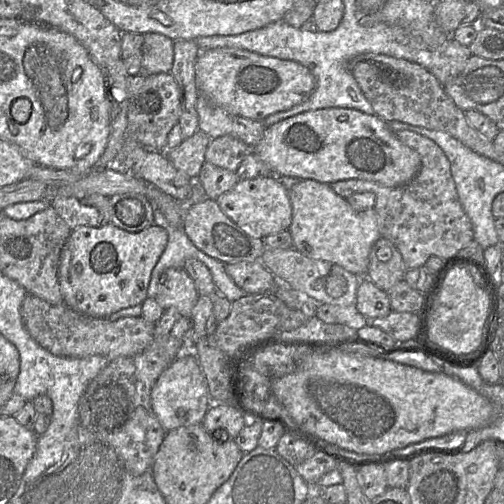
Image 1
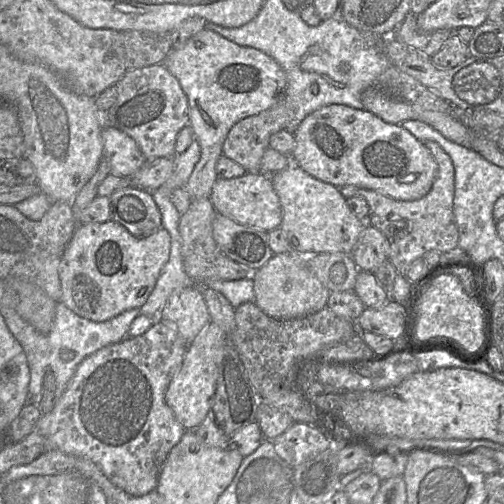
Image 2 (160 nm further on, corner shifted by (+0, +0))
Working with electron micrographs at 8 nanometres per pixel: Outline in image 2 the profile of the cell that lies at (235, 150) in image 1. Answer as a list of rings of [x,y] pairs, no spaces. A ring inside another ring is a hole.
[[[282,94],[275,104],[257,115],[246,117],[238,121],[229,131],[222,147],[222,155],[233,160],[247,173],[261,173],[261,160],[265,150],[269,147],[270,137],[285,130],[294,118],[294,102]]]

